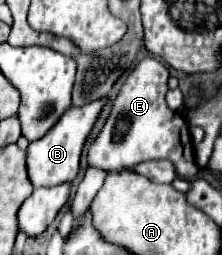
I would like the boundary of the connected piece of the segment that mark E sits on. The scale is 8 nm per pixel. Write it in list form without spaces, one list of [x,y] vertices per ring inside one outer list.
[[[143,57],[141,63],[135,65],[135,69],[123,81],[103,129],[91,141],[87,163],[101,165],[105,171],[123,171],[139,161],[169,159],[177,167],[179,177],[193,179],[199,175],[201,169],[193,157],[193,141],[187,121],[177,111],[171,111],[165,103],[167,79],[169,71],[163,63],[159,63],[159,59]]]

